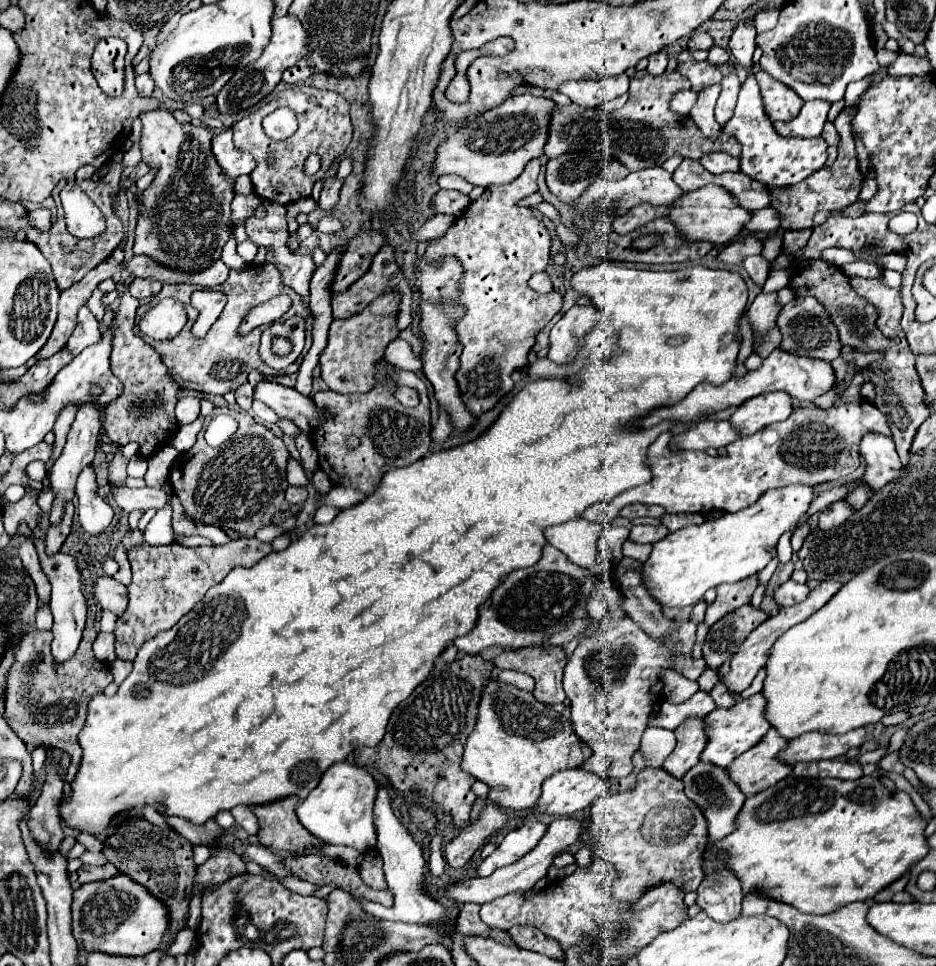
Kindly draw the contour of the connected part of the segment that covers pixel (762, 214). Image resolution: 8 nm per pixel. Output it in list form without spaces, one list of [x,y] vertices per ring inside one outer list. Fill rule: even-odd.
[[[773,207],[753,211],[751,223],[747,223],[747,231],[751,231],[751,233],[773,233],[779,227],[781,227],[779,211],[775,211]]]

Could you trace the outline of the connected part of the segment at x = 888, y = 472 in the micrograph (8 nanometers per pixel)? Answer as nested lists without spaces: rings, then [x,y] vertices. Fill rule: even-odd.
[[[865,433],[859,443],[861,457],[867,461],[867,469],[863,481],[871,489],[881,489],[891,479],[901,475],[901,461],[895,453],[893,439],[883,433]]]

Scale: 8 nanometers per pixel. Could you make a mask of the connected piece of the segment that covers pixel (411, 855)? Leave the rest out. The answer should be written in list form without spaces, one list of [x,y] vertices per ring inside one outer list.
[[[375,773],[377,779],[377,799],[375,799],[375,833],[377,833],[377,851],[383,857],[383,871],[387,885],[391,893],[395,895],[393,907],[383,907],[383,905],[367,901],[360,897],[354,897],[359,905],[371,913],[377,919],[387,919],[387,921],[403,921],[403,923],[435,923],[447,915],[445,907],[429,893],[429,883],[425,875],[425,859],[423,859],[423,849],[415,841],[415,837],[409,833],[409,829],[395,817],[391,809],[391,797],[389,797],[389,779],[381,773]]]

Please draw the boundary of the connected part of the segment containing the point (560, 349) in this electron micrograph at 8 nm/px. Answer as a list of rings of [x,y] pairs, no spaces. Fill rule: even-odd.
[[[593,303],[573,305],[561,315],[551,329],[549,359],[555,363],[571,363],[579,349],[579,339],[597,323],[597,307]]]

